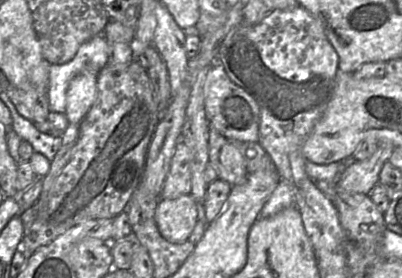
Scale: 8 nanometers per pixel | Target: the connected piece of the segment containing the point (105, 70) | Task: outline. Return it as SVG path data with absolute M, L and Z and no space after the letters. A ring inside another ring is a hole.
M133 59L124 70L114 69L112 64L107 63L98 73L97 97L79 123L79 133L70 160L55 179L51 189L41 192L33 205L20 211L24 226L21 249L29 256L38 247L49 244L77 224L99 218L114 219L124 211L142 178L147 151L160 119L161 112L154 100L150 78L138 59Z

